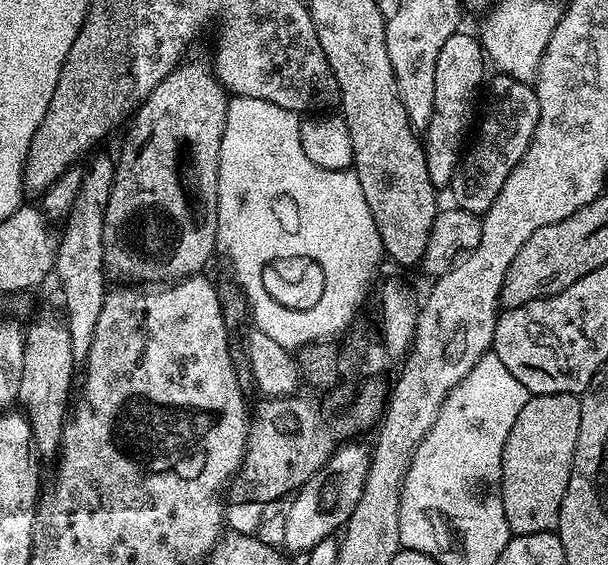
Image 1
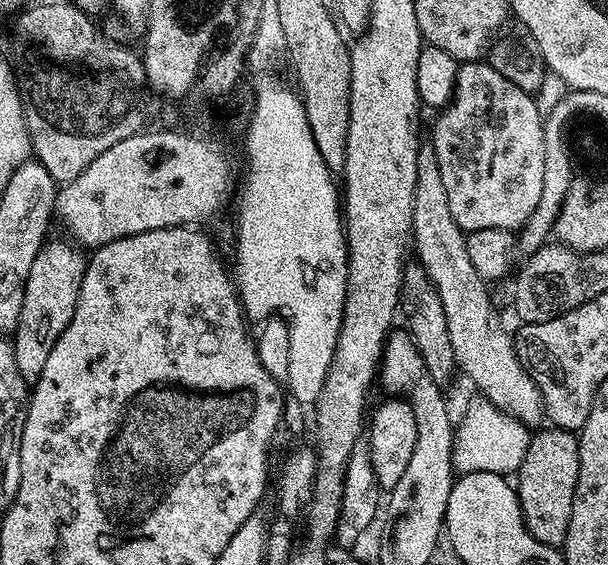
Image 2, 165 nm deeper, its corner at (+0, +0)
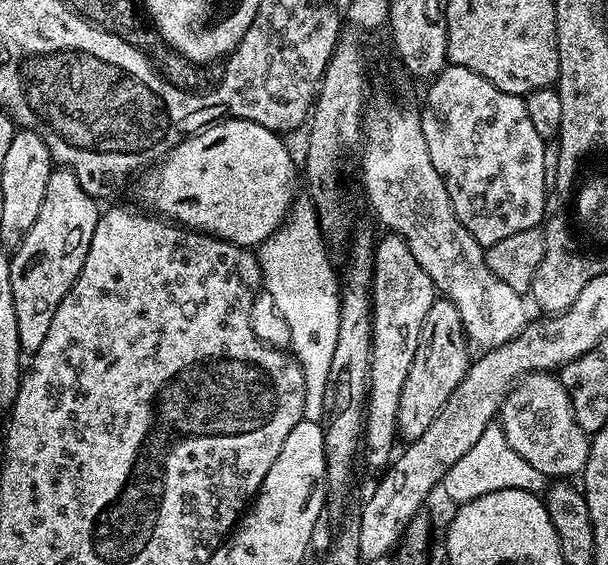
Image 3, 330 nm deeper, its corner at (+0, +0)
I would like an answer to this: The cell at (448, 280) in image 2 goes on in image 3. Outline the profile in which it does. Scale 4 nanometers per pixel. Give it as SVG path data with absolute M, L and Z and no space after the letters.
M531 372L529 376L523 376L516 382L516 387L508 391L498 423L510 446L545 478L572 478L575 472L576 475L583 473L590 436L578 426L559 375Z

